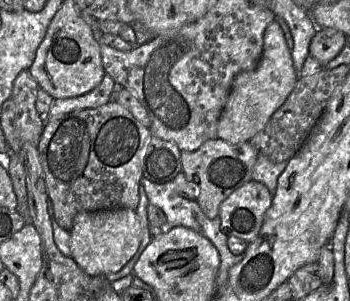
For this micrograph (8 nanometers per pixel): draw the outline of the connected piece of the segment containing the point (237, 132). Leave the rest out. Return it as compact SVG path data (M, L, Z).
M274 20L265 29L263 52L258 65L253 70L239 73L231 84L227 101L219 119L217 138L230 144L239 144L249 141L265 127L274 112L283 105L294 89L297 80L298 76L294 69L291 50L287 46L284 32L280 24Z

